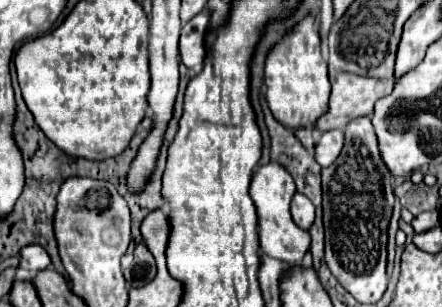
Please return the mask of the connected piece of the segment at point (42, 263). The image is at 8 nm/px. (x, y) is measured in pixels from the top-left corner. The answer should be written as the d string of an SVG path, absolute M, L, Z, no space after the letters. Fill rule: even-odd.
M26 245L20 249L20 267L28 269L32 273L48 269L50 267L50 257L40 245Z

